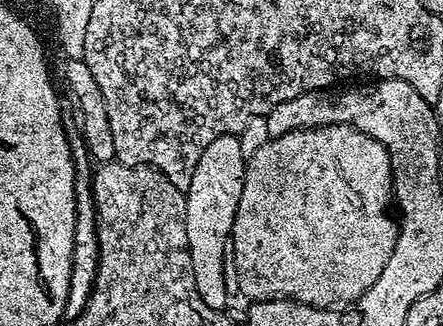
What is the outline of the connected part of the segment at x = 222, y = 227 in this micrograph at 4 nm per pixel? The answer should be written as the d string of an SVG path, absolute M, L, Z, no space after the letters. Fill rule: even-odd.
M223 134L211 141L211 144L204 149L185 196L187 241L205 239L205 235L213 239L213 235L232 232L239 197L242 196L247 162L247 153L243 151L241 141L236 135Z

